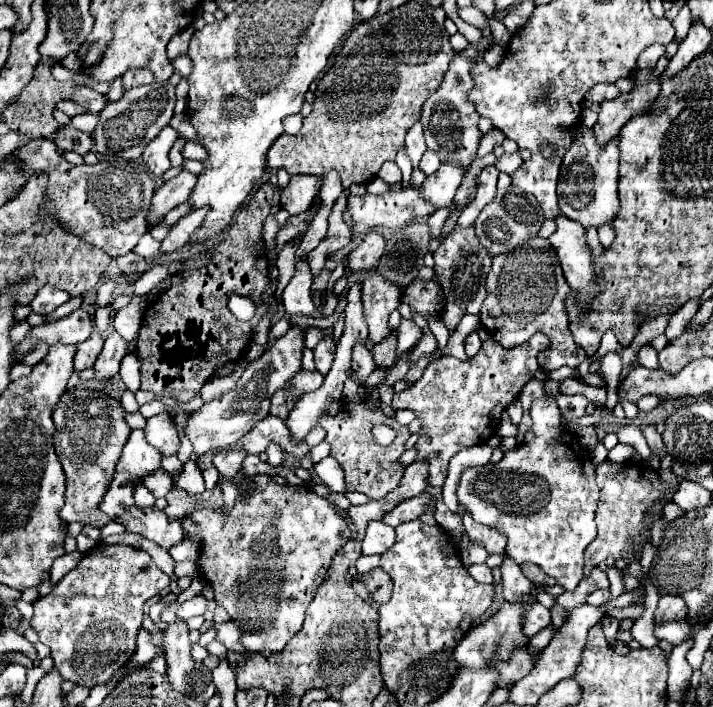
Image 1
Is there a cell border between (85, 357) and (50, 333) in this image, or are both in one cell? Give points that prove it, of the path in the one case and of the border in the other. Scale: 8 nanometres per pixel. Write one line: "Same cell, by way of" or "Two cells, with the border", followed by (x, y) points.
Two cells, with the border (76, 345), (87, 340), (95, 330)

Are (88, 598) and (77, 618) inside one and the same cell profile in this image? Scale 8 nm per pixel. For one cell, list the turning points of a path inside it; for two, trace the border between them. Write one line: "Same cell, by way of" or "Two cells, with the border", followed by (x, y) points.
Same cell, by way of (85, 608)

